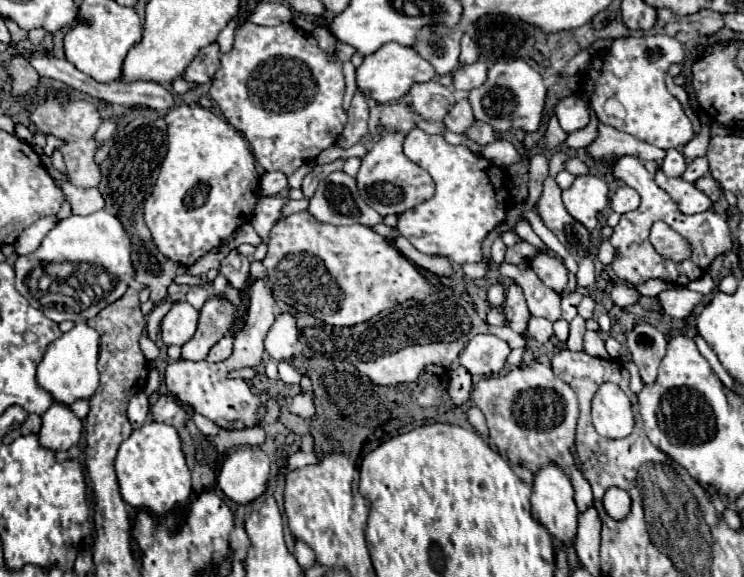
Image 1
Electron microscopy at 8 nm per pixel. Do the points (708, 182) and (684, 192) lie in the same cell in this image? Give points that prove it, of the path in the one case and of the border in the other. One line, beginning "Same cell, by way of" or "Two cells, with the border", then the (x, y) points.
Two cells, with the border (694, 183), (696, 189), (702, 191), (714, 206)

